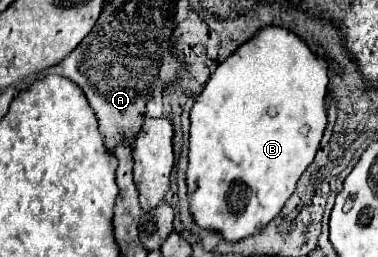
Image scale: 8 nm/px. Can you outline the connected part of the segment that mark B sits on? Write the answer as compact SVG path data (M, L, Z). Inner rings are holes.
M265 27L217 65L191 109L187 185L191 213L199 227L219 231L227 241L241 241L261 231L283 209L299 177L315 159L327 127L327 83L327 63L283 27Z

